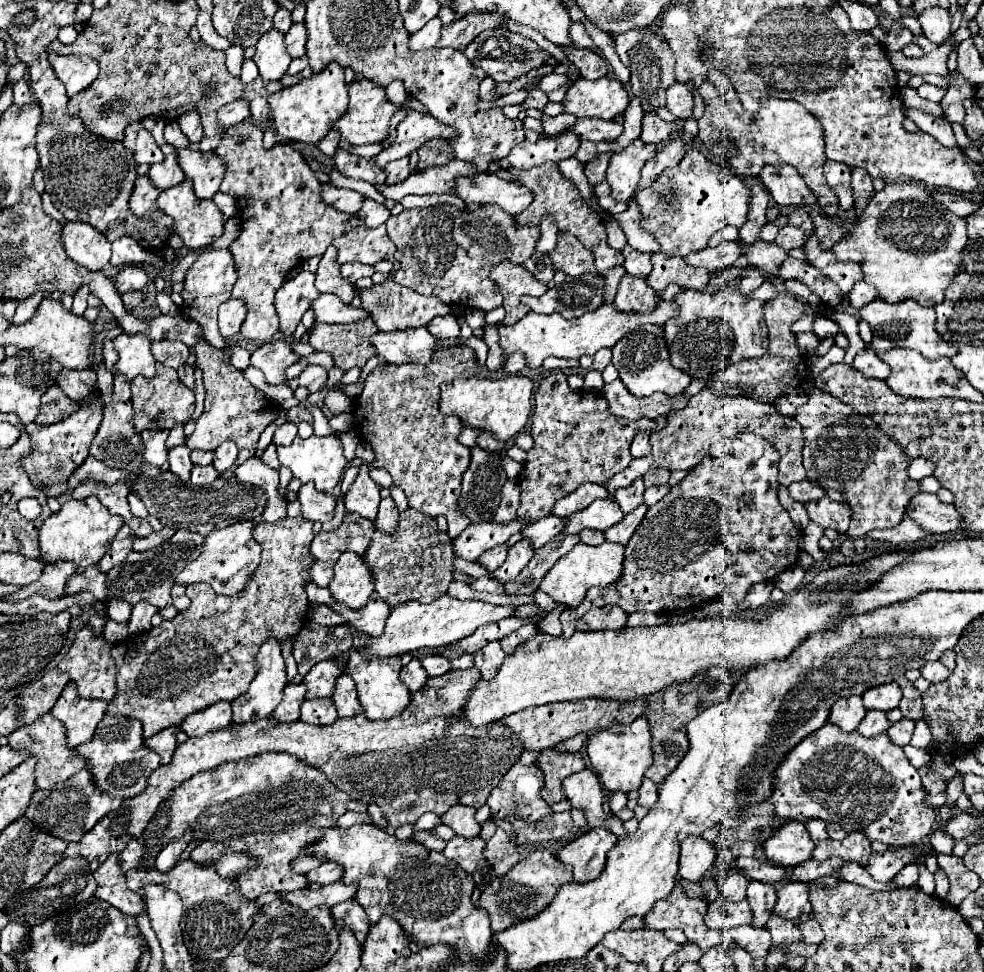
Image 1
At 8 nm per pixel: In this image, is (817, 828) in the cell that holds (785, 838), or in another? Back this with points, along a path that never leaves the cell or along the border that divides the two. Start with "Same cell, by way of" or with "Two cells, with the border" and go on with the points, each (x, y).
Two cells, with the border (805, 823), (805, 826), (809, 831), (810, 837), (813, 839), (813, 842), (816, 843)

